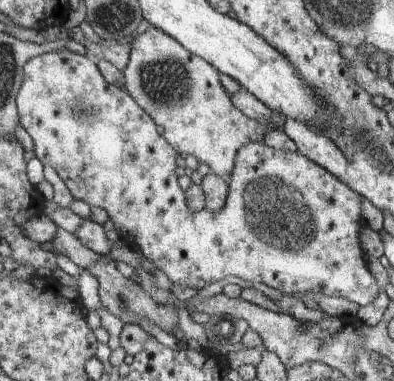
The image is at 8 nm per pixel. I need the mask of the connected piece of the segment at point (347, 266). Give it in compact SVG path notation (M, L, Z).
M67 49L60 51L50 51L37 57L31 58L24 67L23 81L16 95L17 111L19 122L24 130L32 137L35 146L37 159L43 166L52 166L58 173L58 176L69 188L74 199L83 200L89 207L98 206L107 210L109 219L115 223L115 228L121 238L133 245L134 249L141 252L145 257L153 260L156 266L166 273L166 276L174 284L188 286L188 288L204 288L211 284L210 280L218 278L232 278L238 276L242 280L250 282L262 282L274 290L280 290L284 294L295 296L311 297L313 293L324 294L324 296L341 296L348 298L360 307L366 306L378 296L378 284L376 279L366 268L366 262L362 260L364 254L360 250L360 241L358 240L358 228L360 228L360 196L355 190L352 190L346 183L336 178L331 171L326 170L322 165L309 159L299 151L283 152L267 146L260 141L249 142L239 150L235 158L235 166L232 169L229 183L229 191L224 206L215 213L208 208L197 212L192 210L187 202L187 190L180 186L180 172L176 172L183 161L180 153L168 143L168 138L160 134L160 125L136 102L135 98L125 89L125 86L114 86L108 83L103 77L99 67L86 58L86 55L73 53Z

